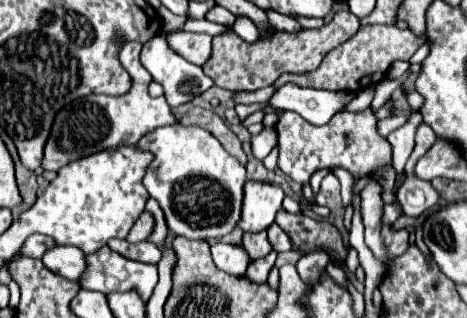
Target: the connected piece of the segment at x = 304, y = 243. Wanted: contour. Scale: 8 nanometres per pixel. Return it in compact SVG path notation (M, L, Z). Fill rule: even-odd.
M285 209L277 213L275 223L291 237L293 247L299 249L303 255L311 251L327 251L335 265L345 267L347 245L343 243L343 237L335 225L319 223L305 215L291 215ZM295 225L299 229L295 229Z

